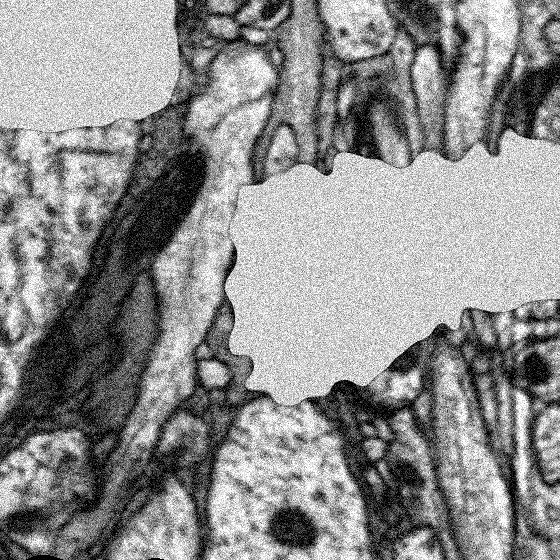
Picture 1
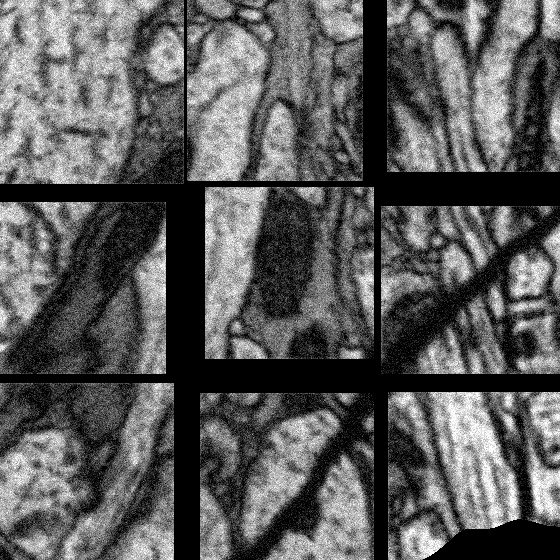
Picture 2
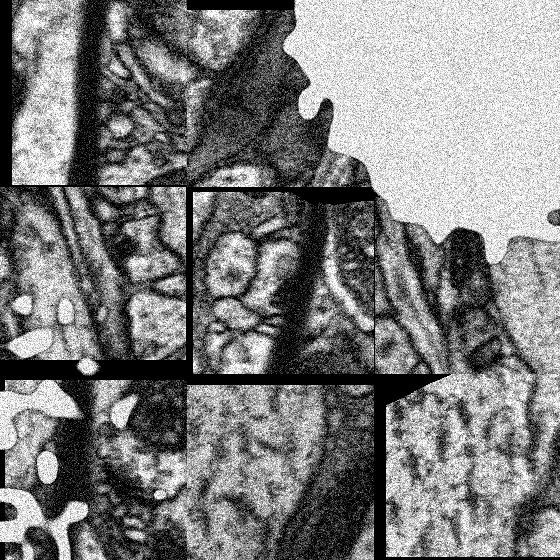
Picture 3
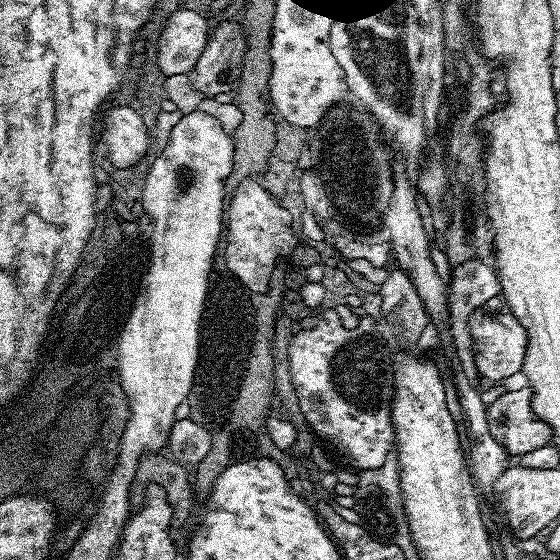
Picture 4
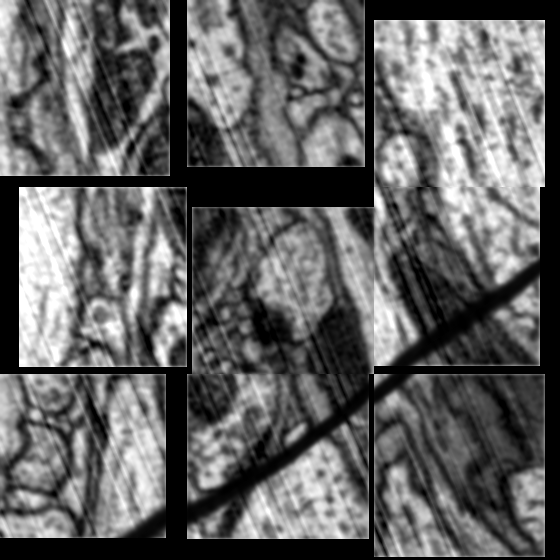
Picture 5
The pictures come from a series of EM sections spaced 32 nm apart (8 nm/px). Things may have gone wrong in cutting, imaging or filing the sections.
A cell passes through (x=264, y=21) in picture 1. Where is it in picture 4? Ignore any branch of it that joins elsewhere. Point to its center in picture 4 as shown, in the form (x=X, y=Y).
(x=221, y=64)

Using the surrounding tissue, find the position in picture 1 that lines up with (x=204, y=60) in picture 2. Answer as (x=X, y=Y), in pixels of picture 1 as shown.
(x=211, y=82)

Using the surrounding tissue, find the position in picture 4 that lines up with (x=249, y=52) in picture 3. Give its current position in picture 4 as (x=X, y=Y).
(x=32, y=387)

